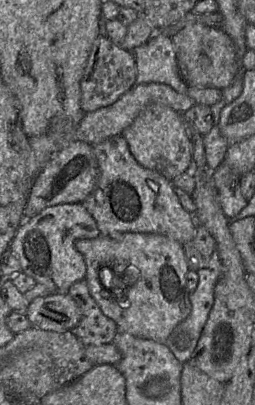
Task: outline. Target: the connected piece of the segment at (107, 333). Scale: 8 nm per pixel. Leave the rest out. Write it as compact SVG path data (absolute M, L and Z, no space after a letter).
M86 280L75 282L68 294L79 307L81 319L72 333L85 345L110 344L115 338L118 327L116 323L103 314L91 296Z

